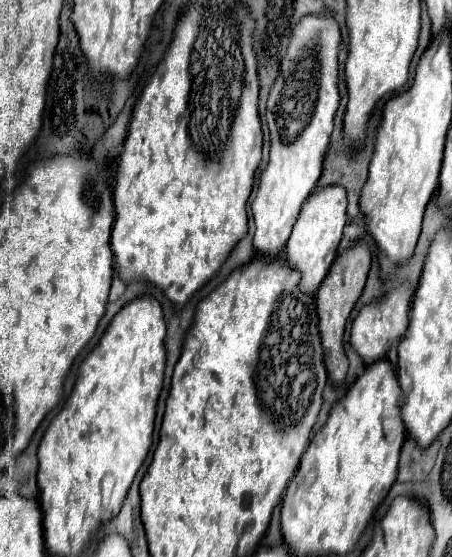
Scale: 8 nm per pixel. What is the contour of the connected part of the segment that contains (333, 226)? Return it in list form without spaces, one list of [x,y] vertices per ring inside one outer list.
[[[330,185],[320,191],[314,191],[302,205],[300,217],[294,225],[294,231],[286,245],[286,261],[290,267],[300,271],[300,289],[308,295],[314,295],[328,275],[328,269],[336,257],[338,243],[342,239],[342,229],[346,225],[346,189],[340,185]]]

